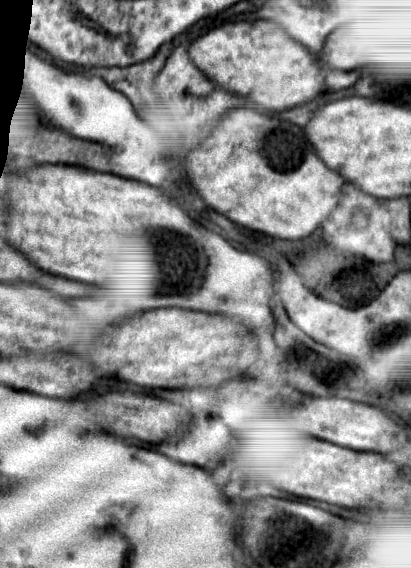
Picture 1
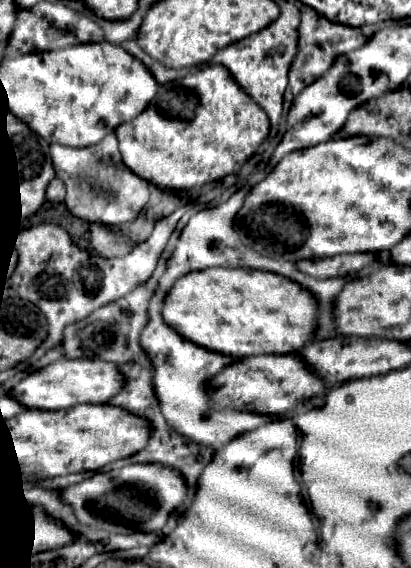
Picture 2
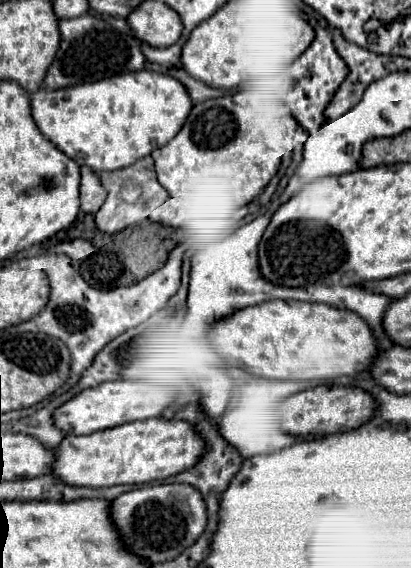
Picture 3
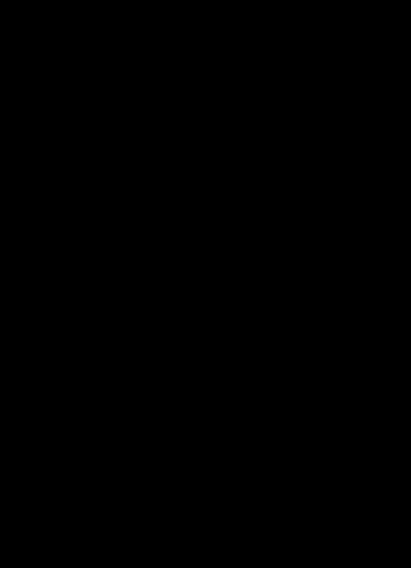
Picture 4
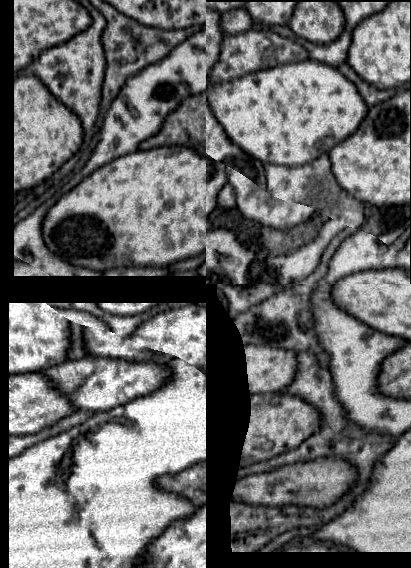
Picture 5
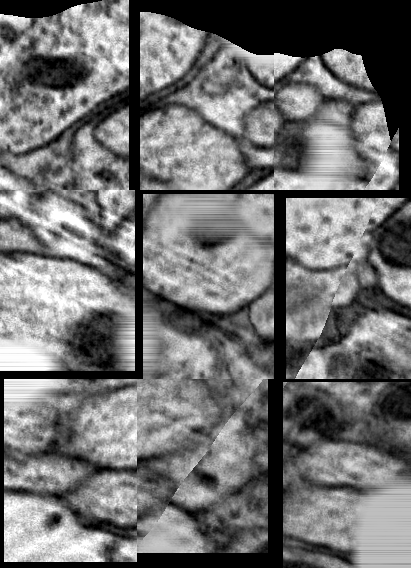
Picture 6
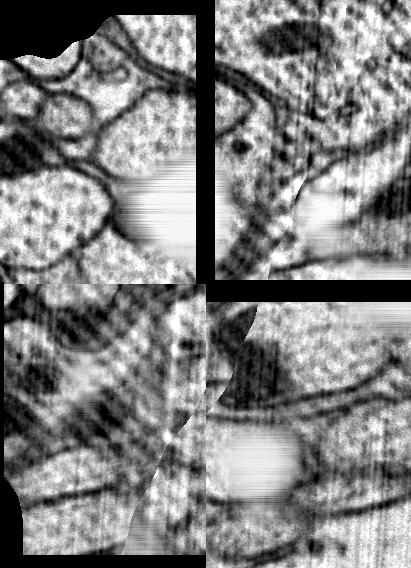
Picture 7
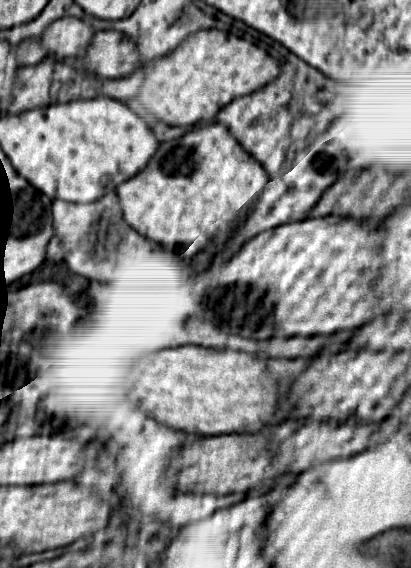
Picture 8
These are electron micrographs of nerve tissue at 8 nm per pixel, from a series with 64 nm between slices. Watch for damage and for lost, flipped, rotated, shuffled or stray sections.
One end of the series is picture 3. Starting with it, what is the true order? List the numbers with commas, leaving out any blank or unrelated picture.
3, 1, 7, 6, 2, 8, 5

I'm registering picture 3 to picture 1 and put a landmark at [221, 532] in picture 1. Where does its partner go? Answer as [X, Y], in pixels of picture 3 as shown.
[220, 521]

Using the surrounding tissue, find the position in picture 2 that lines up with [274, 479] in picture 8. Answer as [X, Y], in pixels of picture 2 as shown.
[302, 401]

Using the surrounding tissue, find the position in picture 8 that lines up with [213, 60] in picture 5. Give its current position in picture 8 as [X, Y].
[1, 92]

